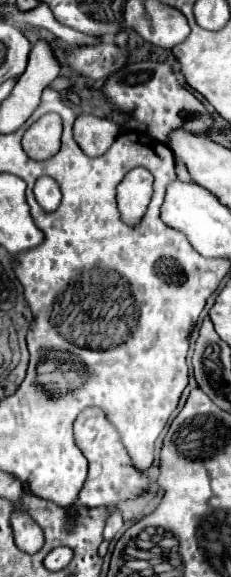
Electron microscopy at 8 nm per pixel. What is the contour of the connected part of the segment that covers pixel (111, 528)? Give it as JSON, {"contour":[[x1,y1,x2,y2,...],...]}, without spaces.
{"contour":[[111,507,111,517,105,525,105,531,103,531,103,539,105,541,111,541,115,537,115,533,123,527,123,519,121,519,121,511,117,507]]}

